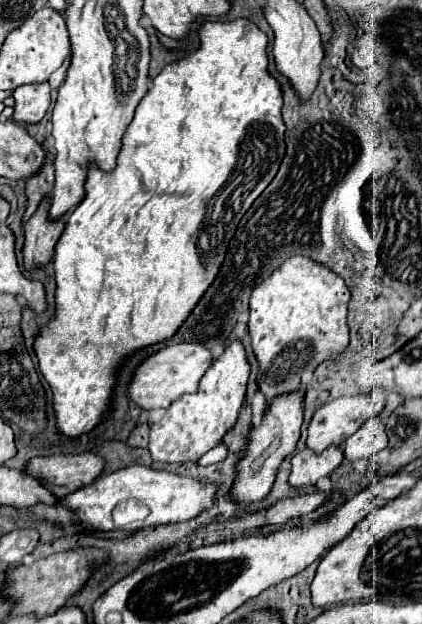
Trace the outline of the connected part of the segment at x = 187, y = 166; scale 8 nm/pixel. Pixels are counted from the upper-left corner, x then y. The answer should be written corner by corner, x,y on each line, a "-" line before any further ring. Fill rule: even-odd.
225,20
225,22
203,22
197,36
199,36
199,46
191,54
179,58
177,62
163,66
163,70
151,80
149,92
139,102
139,106
135,110
135,118
131,120
131,124
127,126
127,130
123,134
123,142
121,142
121,150
119,150
115,168
105,172
97,164
89,164
85,198
73,210
73,214
69,214
65,232
57,242
57,248
55,248
55,280
57,280
55,308
57,308
57,312
51,318
51,322
35,338
35,354
39,358
39,370
53,390
53,408
57,412
57,428
61,434
79,436
83,432
93,430
99,424
101,416
109,410
109,396
111,396
111,388
115,384
115,370
121,364
121,360
137,348
143,348
147,344
155,344
161,340
169,340
179,330
183,320
189,316
189,312
195,308
195,304
205,294
209,284
215,280
219,266
225,258
229,240
233,238
239,220
249,210
253,200
273,180
273,176
277,174
279,164
283,160
283,154
285,154
285,124
281,120
283,92
281,92
279,82
267,70
267,66
269,66
267,34
261,32
251,20
-
241,160
245,160
245,170
241,170
241,176
237,176
239,178
237,194
225,194
225,204
223,204
225,218
223,220
209,218
211,206
215,208
213,196
239,170

